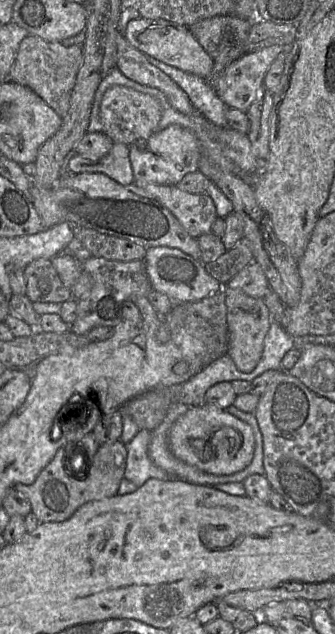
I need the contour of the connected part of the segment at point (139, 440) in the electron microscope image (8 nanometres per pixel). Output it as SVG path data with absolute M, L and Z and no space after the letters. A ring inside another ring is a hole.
M120 413L123 429L119 441L124 443L127 450L124 478L134 483L137 488L149 479L171 480L171 476L165 470L156 466L149 457L148 447L151 432L139 430L137 424L128 414Z

